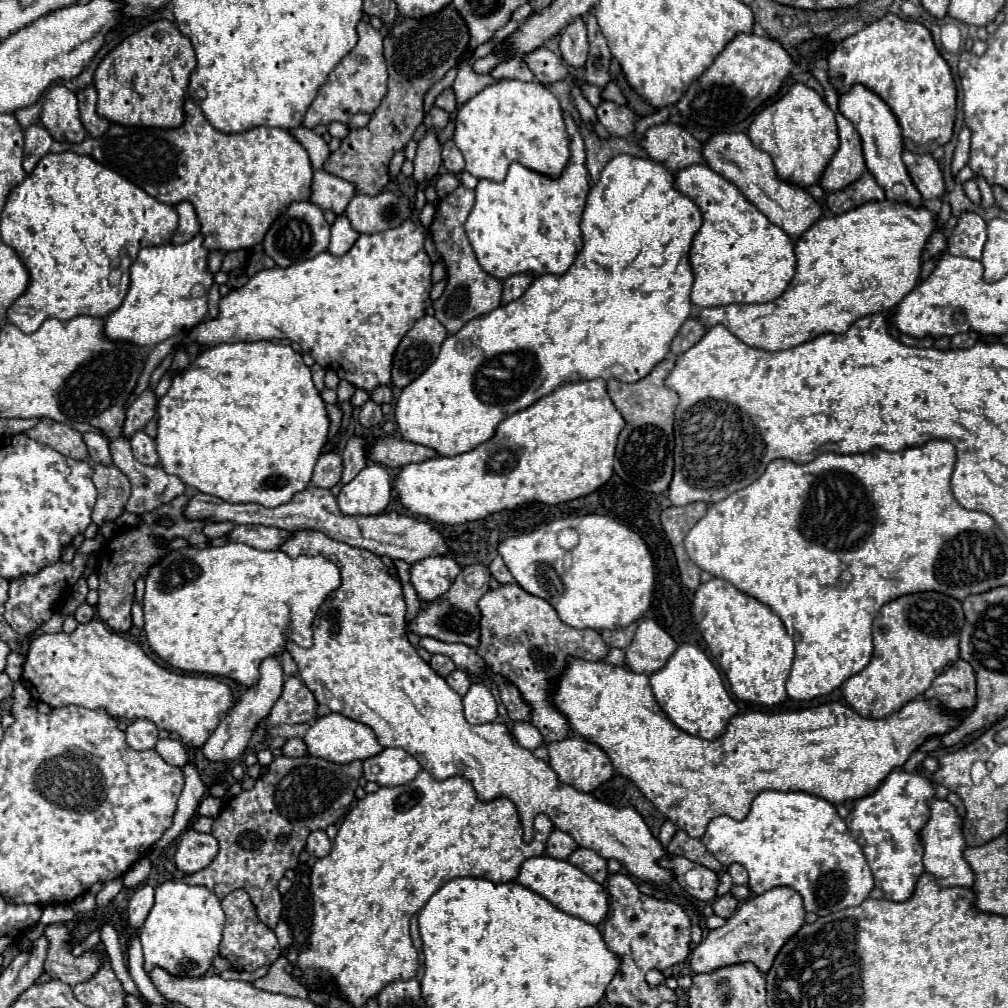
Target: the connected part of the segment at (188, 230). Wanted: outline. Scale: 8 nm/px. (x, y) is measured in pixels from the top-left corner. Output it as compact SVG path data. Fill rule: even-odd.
M180 202L176 206L176 212L180 216L180 224L172 236L172 244L186 244L188 240L192 240L192 236L200 232L200 224L198 224L194 206L190 202Z

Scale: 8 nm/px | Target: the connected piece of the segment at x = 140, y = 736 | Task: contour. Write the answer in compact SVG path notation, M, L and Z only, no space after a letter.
M134 720L126 728L126 742L134 750L154 748L158 742L158 728L150 720Z

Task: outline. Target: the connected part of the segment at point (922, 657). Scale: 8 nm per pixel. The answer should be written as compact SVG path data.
M940 592L900 596L880 608L874 618L874 654L870 664L842 684L846 702L864 718L886 718L910 700L922 696L932 680L958 656L964 612L956 598Z

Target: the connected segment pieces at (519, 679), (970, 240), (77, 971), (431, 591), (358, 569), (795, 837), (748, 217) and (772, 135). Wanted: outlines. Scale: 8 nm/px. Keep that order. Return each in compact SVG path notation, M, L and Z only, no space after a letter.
M506 584L506 586L498 586L496 590L488 590L478 600L478 608L482 618L480 618L480 646L476 648L476 652L486 660L492 672L506 676L510 682L514 682L520 688L524 700L532 706L532 726L536 726L542 732L546 744L564 740L570 734L570 728L568 728L568 720L550 702L554 678L558 678L566 668L568 656L578 656L582 660L602 660L608 654L608 646L602 642L600 632L590 628L586 630L570 628L558 618L556 610L544 598L528 594L518 584Z
M962 212L948 238L948 252L954 256L968 256L980 260L984 242L986 242L984 218L976 212Z
M50 924L46 926L44 936L50 942L48 948L48 956L46 956L46 964L44 970L52 976L58 978L70 986L76 986L88 978L94 976L94 972L100 966L100 956L92 950L84 952L80 958L72 956L70 950L72 946L68 944L70 932L64 924Z
M430 556L410 566L410 582L422 602L432 602L452 586L460 566L448 556Z
M316 530L292 532L292 540L284 540L280 550L292 558L300 554L326 556L330 562L334 562L340 568L340 576L342 576L340 588L328 594L328 598L318 608L318 614L312 622L312 632L314 632L312 648L300 648L292 640L286 642L286 650L292 654L294 662L298 664L298 676L314 692L318 704L328 706L332 712L342 714L350 720L370 726L384 748L406 750L436 780L462 776L468 782L472 782L476 796L482 802L490 802L496 798L512 800L524 830L532 828L532 822L538 814L546 814L552 820L552 824L558 830L568 832L578 846L590 848L606 860L616 858L622 866L626 866L626 870L634 878L644 882L662 882L662 884L670 884L674 880L674 872L658 864L658 860L668 856L668 852L664 850L660 840L652 836L644 818L632 806L616 808L596 800L594 796L586 792L578 792L576 788L562 784L558 776L554 774L554 770L544 760L536 758L530 750L522 748L504 724L492 722L492 724L474 726L466 722L460 696L446 684L444 678L440 678L418 656L416 648L408 642L406 604L402 598L402 586L394 576L388 574L388 568L382 564L380 556L368 550L332 540L326 534Z
M764 790L752 800L750 812L744 820L734 820L726 814L712 818L706 834L702 836L702 842L724 868L734 862L742 864L750 874L750 890L754 894L762 894L776 886L790 886L804 898L806 912L816 912L818 916L826 916L830 912L850 906L860 906L874 888L874 878L862 854L862 848L852 838L846 822L838 816L834 804L808 792Z
M692 164L692 168L682 168L674 174L674 188L688 196L702 212L702 226L696 232L690 248L690 266L694 270L694 286L690 300L700 308L724 306L724 304L762 304L778 298L790 284L796 268L794 246L782 228L774 226L754 204L750 204L744 194L728 182L718 172L710 170L706 164Z
M794 84L778 102L766 106L750 124L748 136L756 148L772 156L776 176L782 182L790 182L800 188L816 184L828 160L838 150L834 112L816 90L804 84Z

